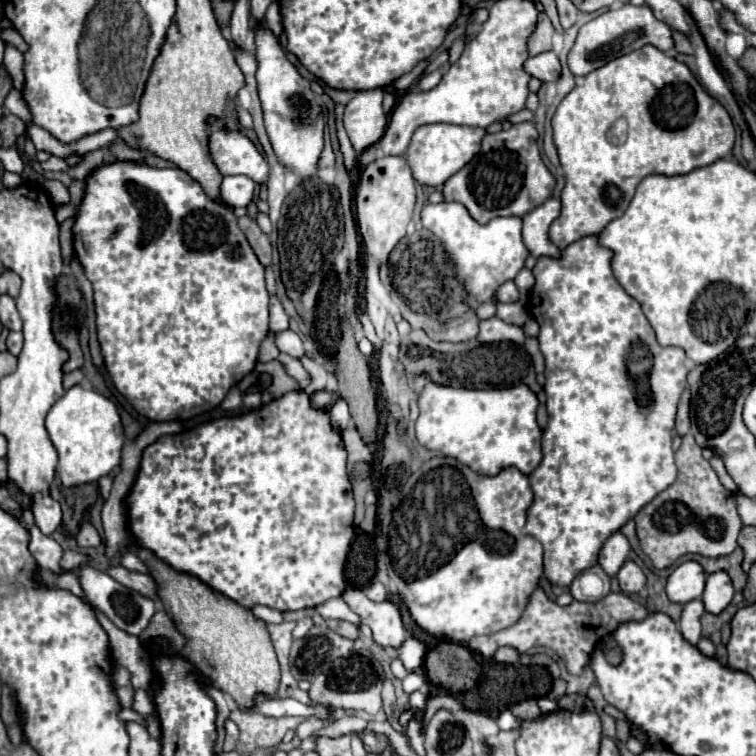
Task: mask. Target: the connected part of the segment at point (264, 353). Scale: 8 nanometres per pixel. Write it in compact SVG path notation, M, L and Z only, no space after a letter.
M270 333L264 341L262 341L262 345L260 345L260 353L258 353L258 361L272 361L274 357L278 357L278 347L274 345L274 335Z

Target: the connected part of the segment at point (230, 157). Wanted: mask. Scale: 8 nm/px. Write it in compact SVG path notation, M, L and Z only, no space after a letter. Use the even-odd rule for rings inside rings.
M216 127L208 135L208 149L222 175L246 175L256 183L268 181L268 163L238 127Z

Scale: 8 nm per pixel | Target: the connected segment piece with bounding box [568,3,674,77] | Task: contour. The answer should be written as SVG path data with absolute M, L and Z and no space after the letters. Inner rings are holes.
M630 3L618 7L618 9L610 9L602 15L598 15L596 19L588 21L586 25L580 27L578 37L574 47L568 53L568 67L572 71L572 75L588 75L590 71L606 65L608 61L622 57L626 53L632 53L644 45L654 45L660 51L668 51L674 47L672 41L672 29L658 21L652 13L650 7L634 7Z

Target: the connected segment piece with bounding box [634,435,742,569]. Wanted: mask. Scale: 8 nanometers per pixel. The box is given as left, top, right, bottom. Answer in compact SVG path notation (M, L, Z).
M692 435L682 437L682 445L676 451L676 465L678 479L634 517L640 547L656 569L670 567L686 553L698 553L702 557L730 555L738 547L736 539L742 529L734 493L722 487L716 471L702 457L702 449Z

